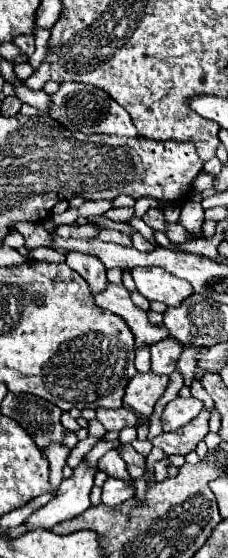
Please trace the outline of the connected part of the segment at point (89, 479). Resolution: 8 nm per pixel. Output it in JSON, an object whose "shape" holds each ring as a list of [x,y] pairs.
{"shape":[[[81,460],[79,466],[73,468],[73,474],[61,482],[53,500],[47,506],[35,510],[27,518],[25,526],[29,530],[37,530],[37,528],[49,530],[63,520],[71,520],[71,518],[83,514],[91,506],[89,492],[93,488],[95,472],[97,472],[97,468],[93,468],[85,460]]]}

